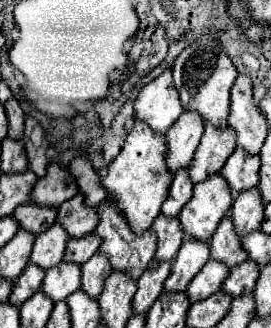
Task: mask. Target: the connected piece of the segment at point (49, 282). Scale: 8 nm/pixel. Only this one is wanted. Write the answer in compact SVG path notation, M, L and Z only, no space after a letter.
M61 261L57 267L51 267L43 279L41 289L53 299L67 299L73 291L81 287L81 265Z

